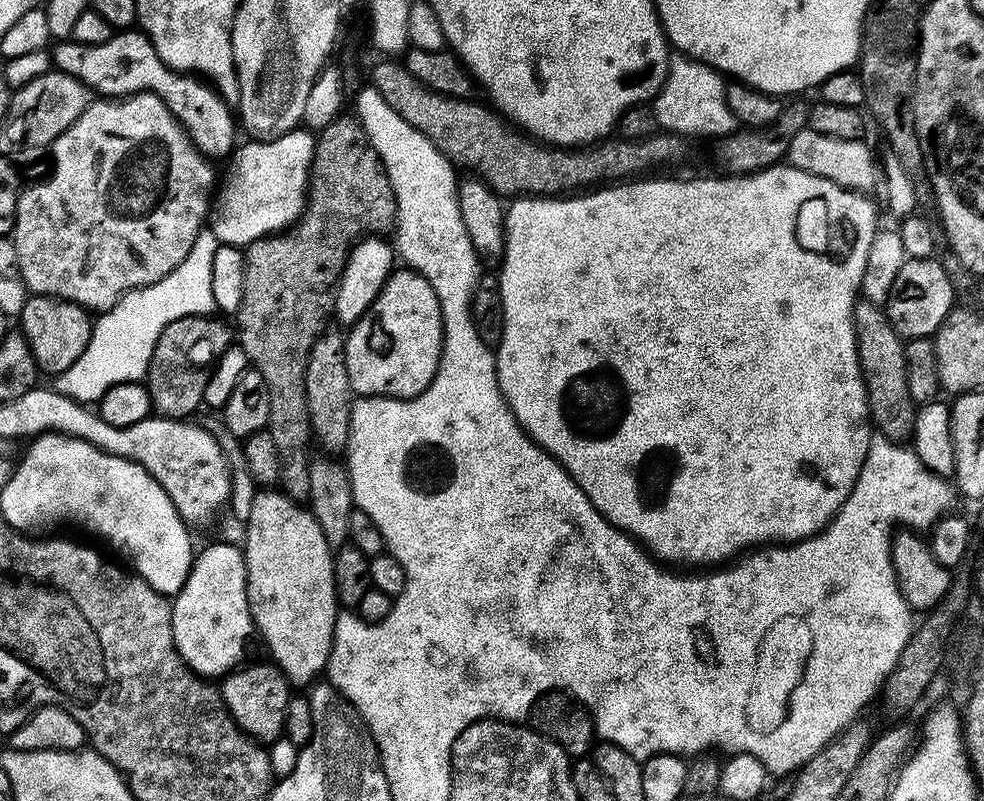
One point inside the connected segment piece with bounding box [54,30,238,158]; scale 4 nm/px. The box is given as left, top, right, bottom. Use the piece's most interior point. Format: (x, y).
(127, 63)

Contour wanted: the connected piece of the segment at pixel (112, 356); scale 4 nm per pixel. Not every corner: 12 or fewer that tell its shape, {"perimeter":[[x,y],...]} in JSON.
{"perimeter":[[201,228],[166,278],[93,323],[55,391],[88,406],[143,381],[170,322],[217,311]]}

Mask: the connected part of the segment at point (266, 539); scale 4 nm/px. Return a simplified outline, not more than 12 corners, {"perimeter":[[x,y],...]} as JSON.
{"perimeter":[[257,491],[248,605],[289,685],[327,669],[333,549],[303,503]]}

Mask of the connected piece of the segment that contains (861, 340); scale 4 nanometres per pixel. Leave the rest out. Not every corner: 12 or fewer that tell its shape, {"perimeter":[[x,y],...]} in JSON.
{"perimeter":[[857,303],[856,349],[868,415],[907,441],[918,404],[905,341],[883,307]]}

